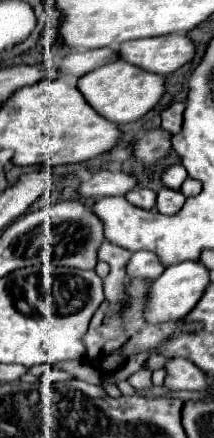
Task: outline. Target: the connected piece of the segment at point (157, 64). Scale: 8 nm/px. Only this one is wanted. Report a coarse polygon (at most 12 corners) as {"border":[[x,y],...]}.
{"border":[[187,34],[129,40],[121,56],[165,76],[193,60]]}

